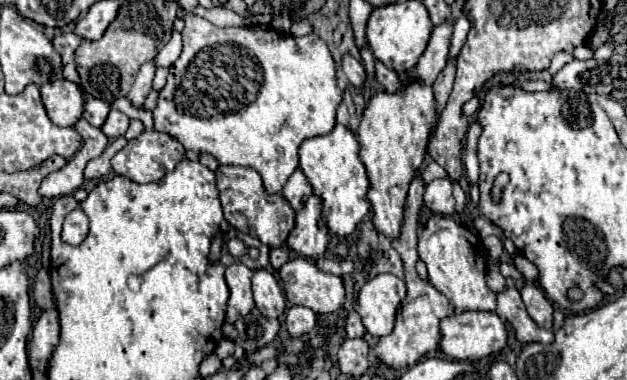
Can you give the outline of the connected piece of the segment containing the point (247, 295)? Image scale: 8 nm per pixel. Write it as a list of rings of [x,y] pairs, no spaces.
[[[235,262],[225,270],[225,280],[231,290],[225,322],[229,322],[229,324],[237,322],[241,316],[245,316],[255,306],[251,278],[253,278],[253,270],[241,262]]]

